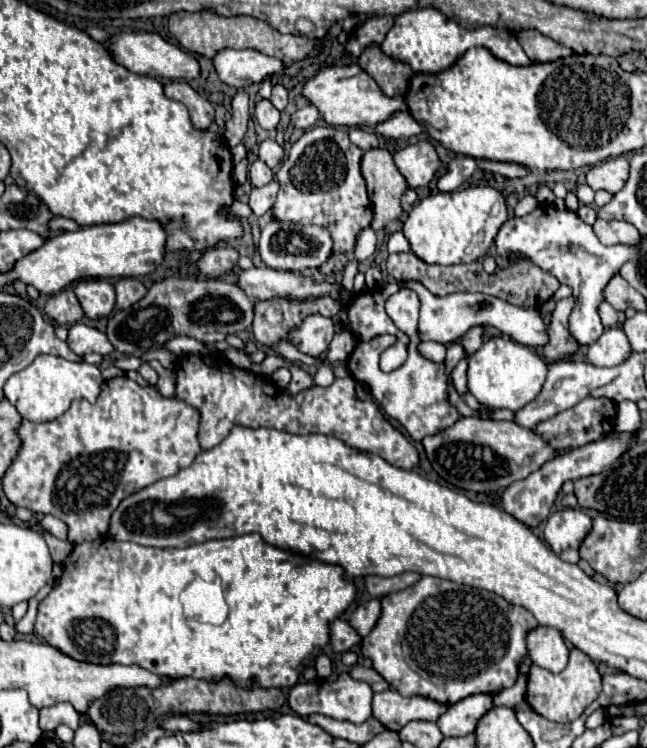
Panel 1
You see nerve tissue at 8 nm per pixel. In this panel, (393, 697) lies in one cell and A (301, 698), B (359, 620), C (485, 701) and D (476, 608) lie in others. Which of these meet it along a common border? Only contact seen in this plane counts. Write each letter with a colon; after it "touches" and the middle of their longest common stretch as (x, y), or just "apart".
A: touches (371, 704)
B: apart
C: touches (442, 713)
D: touches (417, 695)

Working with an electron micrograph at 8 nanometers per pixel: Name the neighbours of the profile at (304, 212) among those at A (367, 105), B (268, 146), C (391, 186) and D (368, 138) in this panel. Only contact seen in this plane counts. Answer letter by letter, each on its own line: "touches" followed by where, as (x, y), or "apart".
A: touches (338, 126)
B: touches (281, 162)
C: touches (366, 189)
D: touches (354, 143)

